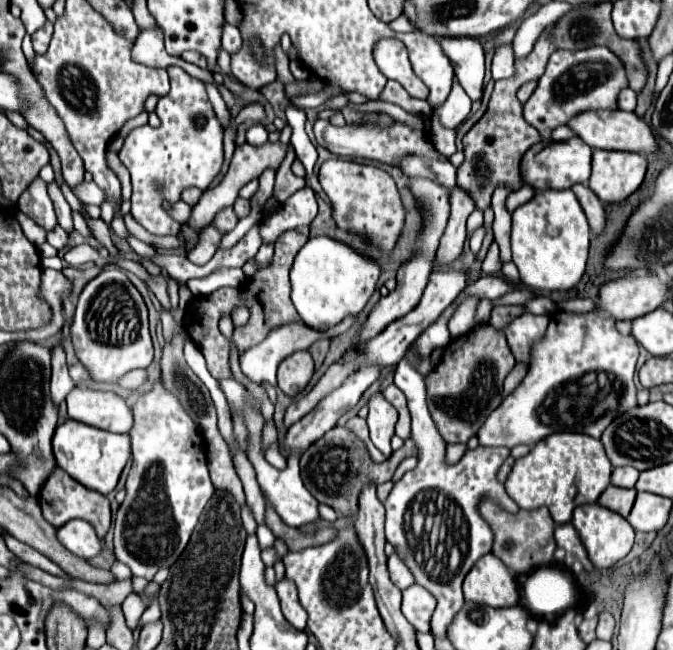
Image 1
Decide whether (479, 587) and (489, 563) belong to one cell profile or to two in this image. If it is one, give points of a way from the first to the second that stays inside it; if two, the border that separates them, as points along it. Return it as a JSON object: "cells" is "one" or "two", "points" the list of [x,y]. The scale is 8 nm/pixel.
{"cells":"one","points":[[482,575]]}

